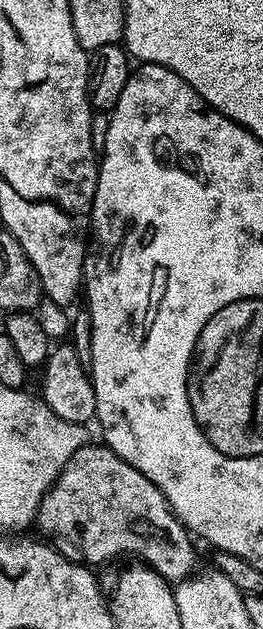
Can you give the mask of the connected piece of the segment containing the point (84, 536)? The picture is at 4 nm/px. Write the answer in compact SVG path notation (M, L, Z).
M87 443L80 446L75 455L66 462L58 482L48 491L39 506L36 526L57 537L71 537L79 533L82 541L82 560L89 565L109 561L119 555L137 555L148 566L168 582L180 583L195 570L195 549L190 532L176 517L164 493L153 485L143 473L131 463L113 453L111 447L103 443Z

